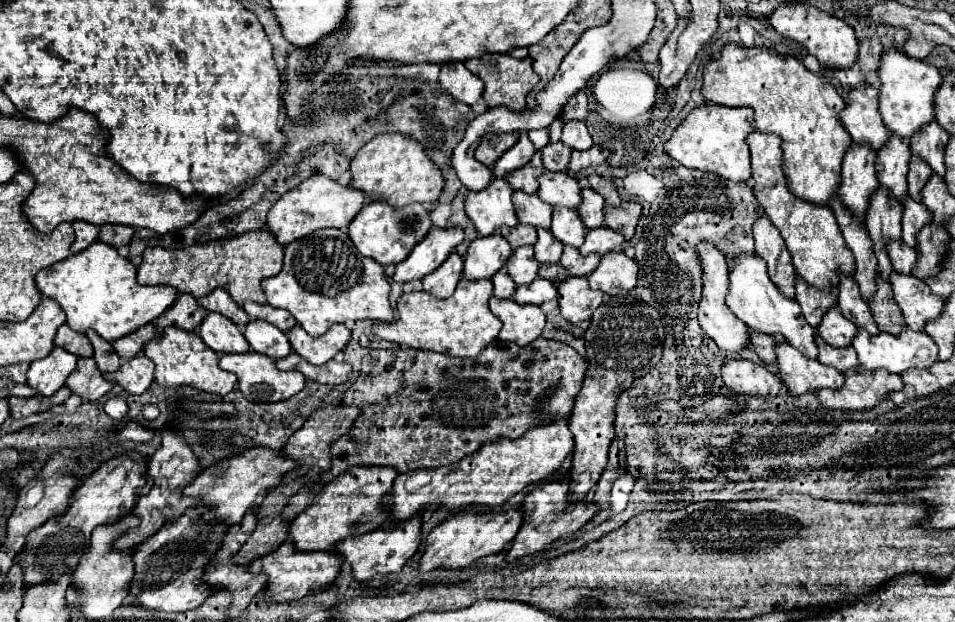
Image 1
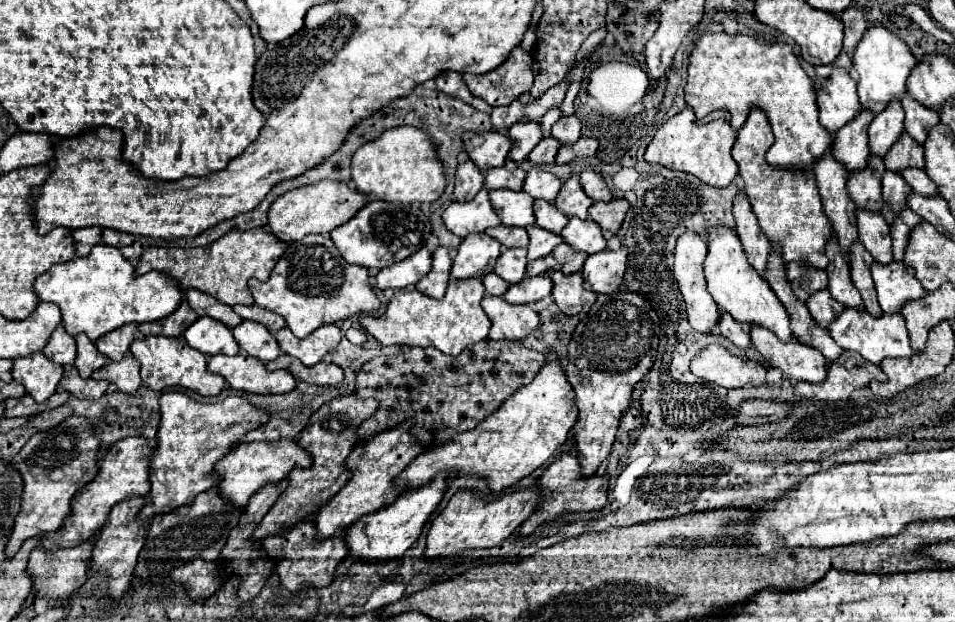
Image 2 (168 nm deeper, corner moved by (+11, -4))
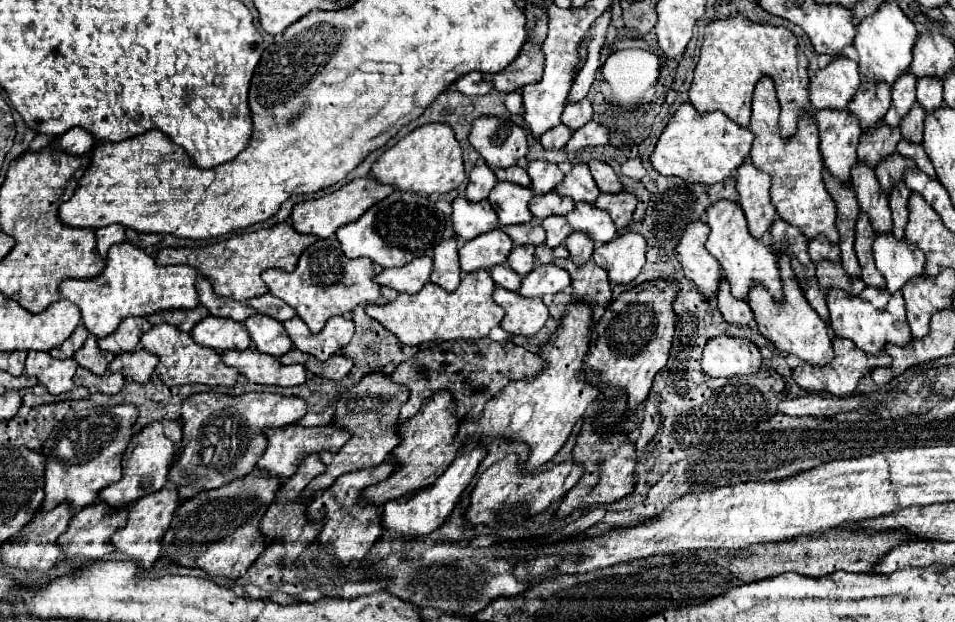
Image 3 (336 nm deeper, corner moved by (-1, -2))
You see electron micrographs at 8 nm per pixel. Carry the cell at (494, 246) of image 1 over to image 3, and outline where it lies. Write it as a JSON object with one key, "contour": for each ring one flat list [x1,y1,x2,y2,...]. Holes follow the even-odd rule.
{"contour":[[501,229,483,233,483,235,467,241,459,249,461,271,465,271,465,273,477,271,477,269,489,271,495,265,503,265,507,261,507,255,511,253,511,249,513,249,513,241]]}

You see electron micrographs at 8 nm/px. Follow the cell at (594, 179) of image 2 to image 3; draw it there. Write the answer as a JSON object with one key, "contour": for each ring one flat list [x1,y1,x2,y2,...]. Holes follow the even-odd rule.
{"contour":[[591,161,589,169,591,169,591,175,593,175,597,187,601,189,601,193,621,193,623,191,615,171,607,163,603,163,603,161]]}

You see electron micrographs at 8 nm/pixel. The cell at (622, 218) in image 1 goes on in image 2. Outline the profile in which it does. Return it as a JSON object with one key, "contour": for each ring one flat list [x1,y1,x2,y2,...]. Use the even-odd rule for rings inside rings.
{"contour":[[611,199,607,203,603,201,597,201,589,207,589,215,595,223,601,225,603,229,603,237,609,239,611,235,617,233,617,229,621,227,623,219,625,219,625,213,629,209,629,203,625,199]]}

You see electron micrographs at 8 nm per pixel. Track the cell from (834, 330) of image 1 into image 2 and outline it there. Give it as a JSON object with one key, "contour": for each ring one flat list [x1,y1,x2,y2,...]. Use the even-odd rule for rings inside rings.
{"contour":[[827,289,813,293,807,299,807,307,809,307,815,323,819,323,819,327,823,327,823,329,827,329,831,325,831,319,835,319,835,315,839,315,845,309,841,303,831,299,831,293]]}

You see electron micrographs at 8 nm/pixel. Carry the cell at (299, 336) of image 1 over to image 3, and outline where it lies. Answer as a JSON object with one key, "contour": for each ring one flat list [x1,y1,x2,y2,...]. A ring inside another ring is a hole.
{"contour":[[293,317,291,321,283,323,295,349,317,357,319,361,327,361,335,355,343,345,347,345,353,337,353,321,347,317,331,317,327,325,319,333,311,333,309,327,299,319]]}

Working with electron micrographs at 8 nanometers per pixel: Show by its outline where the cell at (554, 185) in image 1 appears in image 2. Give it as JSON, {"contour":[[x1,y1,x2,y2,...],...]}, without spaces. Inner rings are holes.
{"contour":[[535,167,527,171,523,191,529,193,533,199,545,199,549,203,555,203,555,195,559,193,559,189,561,189,561,181,553,173]]}

